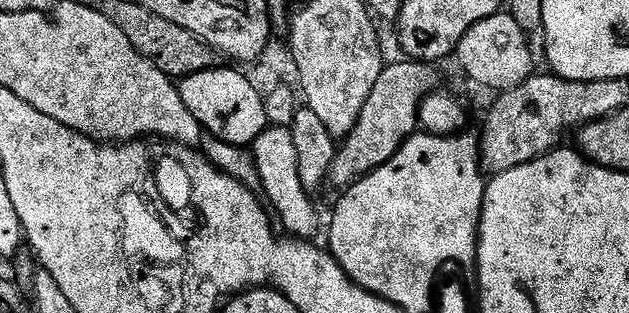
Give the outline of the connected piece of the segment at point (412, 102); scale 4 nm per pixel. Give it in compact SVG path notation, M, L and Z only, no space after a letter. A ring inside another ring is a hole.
M401 59L395 65L387 64L383 68L380 79L376 79L376 87L372 87L372 95L368 95L368 103L360 111L360 119L356 119L356 127L337 146L334 162L330 168L329 184L349 187L359 177L366 176L373 169L378 169L410 137L415 136L418 124L418 108L422 100L435 92L434 73L429 64Z

